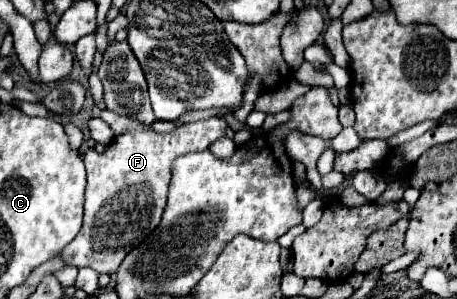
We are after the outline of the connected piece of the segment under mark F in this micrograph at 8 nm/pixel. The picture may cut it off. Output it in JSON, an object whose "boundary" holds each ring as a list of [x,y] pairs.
{"boundary":[[[211,117],[207,121],[187,123],[175,127],[171,133],[157,133],[151,129],[141,131],[127,131],[123,135],[117,135],[103,153],[97,153],[95,149],[87,149],[81,159],[87,169],[87,191],[85,191],[85,215],[83,215],[83,227],[79,235],[61,251],[61,259],[71,267],[91,267],[97,273],[115,273],[125,259],[125,255],[135,249],[161,221],[165,203],[167,203],[167,191],[171,181],[171,163],[179,155],[205,151],[209,145],[223,137],[227,129],[227,123],[219,117]]]}

